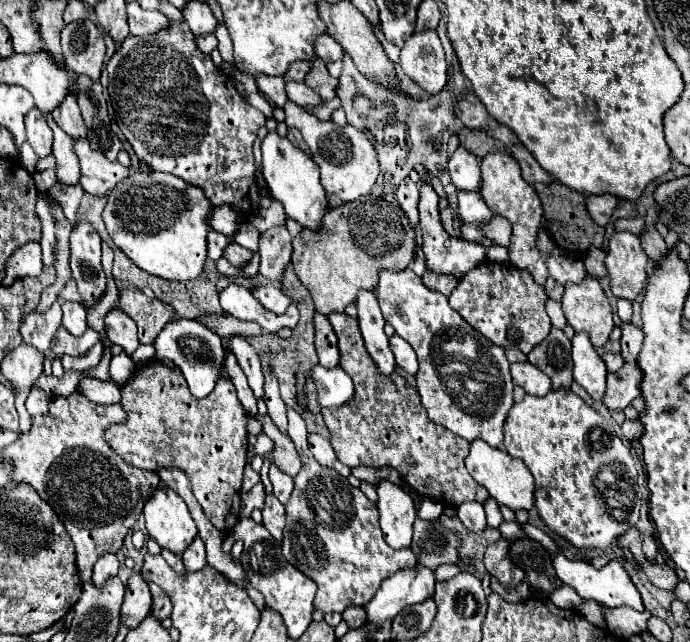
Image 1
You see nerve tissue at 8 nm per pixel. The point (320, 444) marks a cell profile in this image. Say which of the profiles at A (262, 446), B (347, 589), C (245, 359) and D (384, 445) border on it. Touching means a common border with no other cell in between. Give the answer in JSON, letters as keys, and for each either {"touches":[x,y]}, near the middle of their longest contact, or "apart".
{"A":"apart","B":{"touches":[321,463]},"C":"apart","D":{"touches":[337,457]}}

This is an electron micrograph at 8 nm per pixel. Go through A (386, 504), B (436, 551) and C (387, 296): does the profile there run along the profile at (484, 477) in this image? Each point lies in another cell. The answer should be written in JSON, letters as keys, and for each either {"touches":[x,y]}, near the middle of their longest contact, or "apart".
{"A":"apart","B":"apart","C":{"touches":[484,441]}}

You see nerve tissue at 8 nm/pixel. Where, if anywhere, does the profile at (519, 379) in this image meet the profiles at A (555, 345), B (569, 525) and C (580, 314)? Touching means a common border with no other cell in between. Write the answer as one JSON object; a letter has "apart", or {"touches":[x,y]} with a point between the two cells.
{"A":{"touches":[542,371]},"B":{"touches":[539,395]},"C":"apart"}

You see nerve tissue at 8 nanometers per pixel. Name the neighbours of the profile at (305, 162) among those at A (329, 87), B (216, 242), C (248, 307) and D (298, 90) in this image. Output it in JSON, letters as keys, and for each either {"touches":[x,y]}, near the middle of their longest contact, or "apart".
{"A":"apart","B":"apart","C":"apart","D":"apart"}

